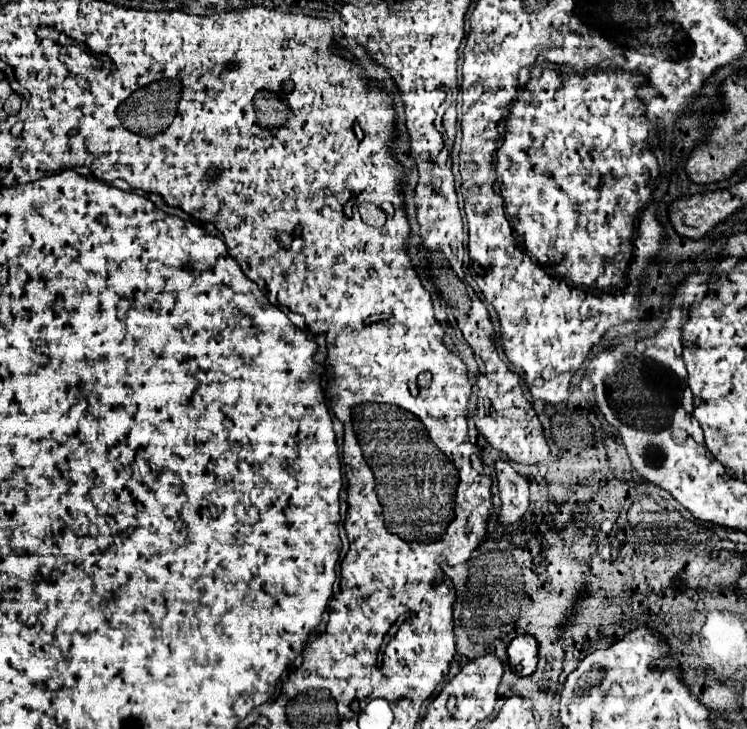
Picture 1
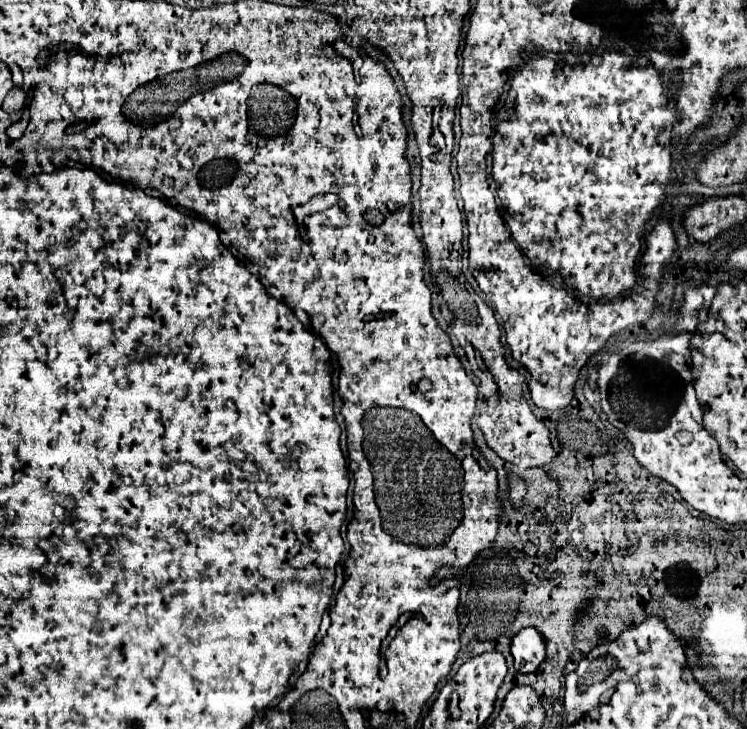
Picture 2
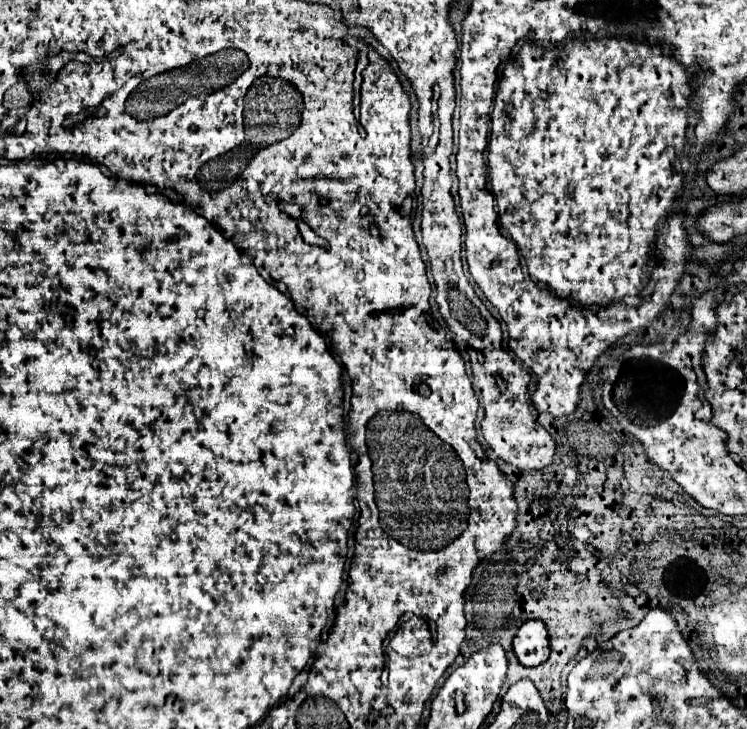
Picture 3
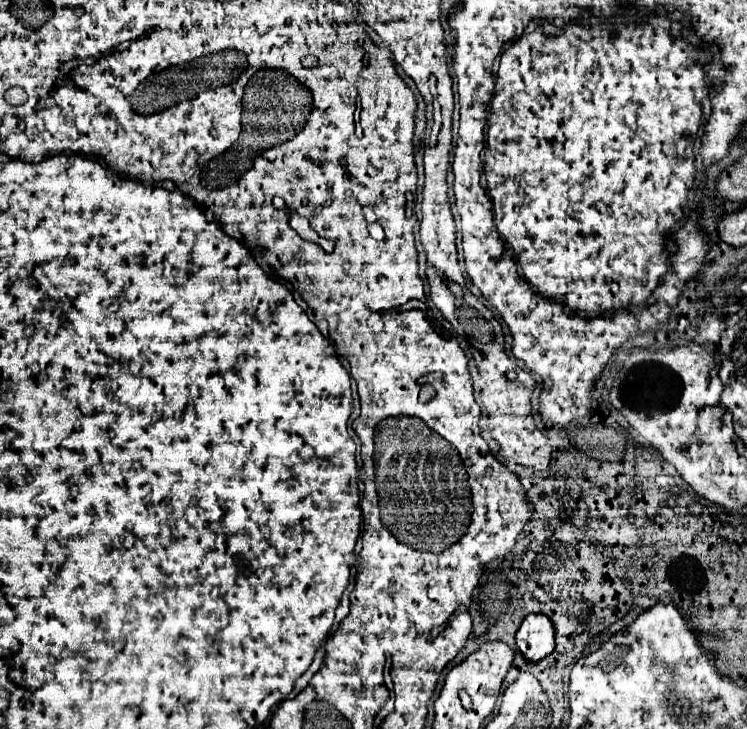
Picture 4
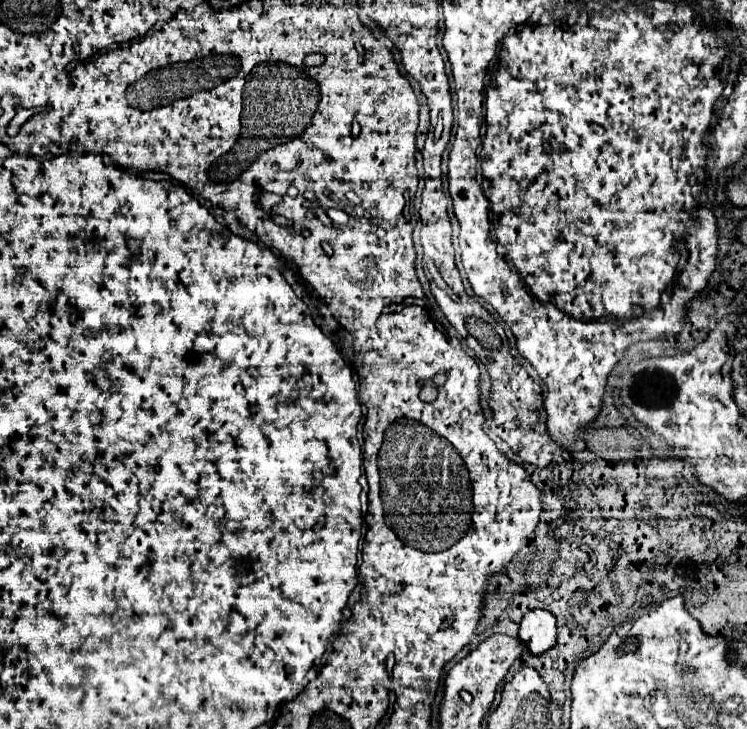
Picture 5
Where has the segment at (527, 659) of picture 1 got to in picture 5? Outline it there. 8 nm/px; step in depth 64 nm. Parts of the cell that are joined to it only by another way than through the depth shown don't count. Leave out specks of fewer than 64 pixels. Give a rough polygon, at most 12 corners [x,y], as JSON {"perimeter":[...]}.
{"perimeter":[[530,610],[518,640],[534,656],[556,644],[556,618]]}

